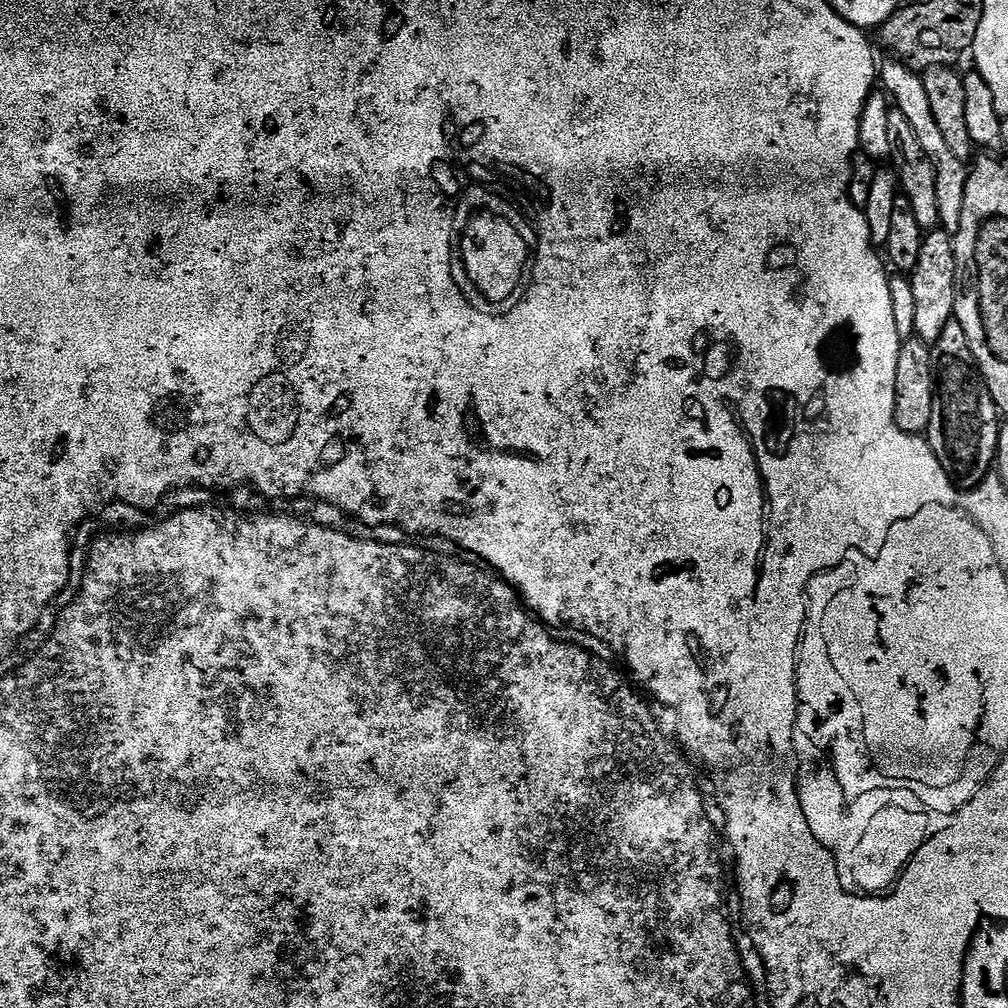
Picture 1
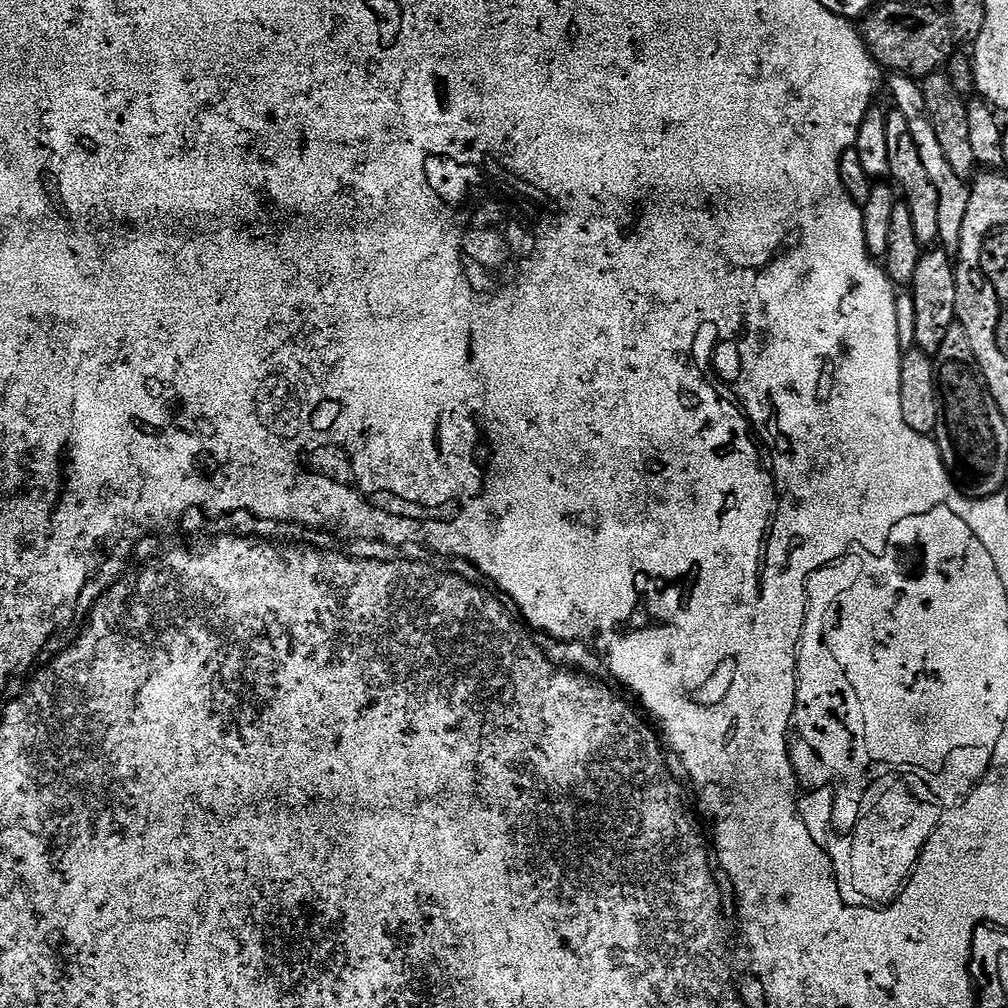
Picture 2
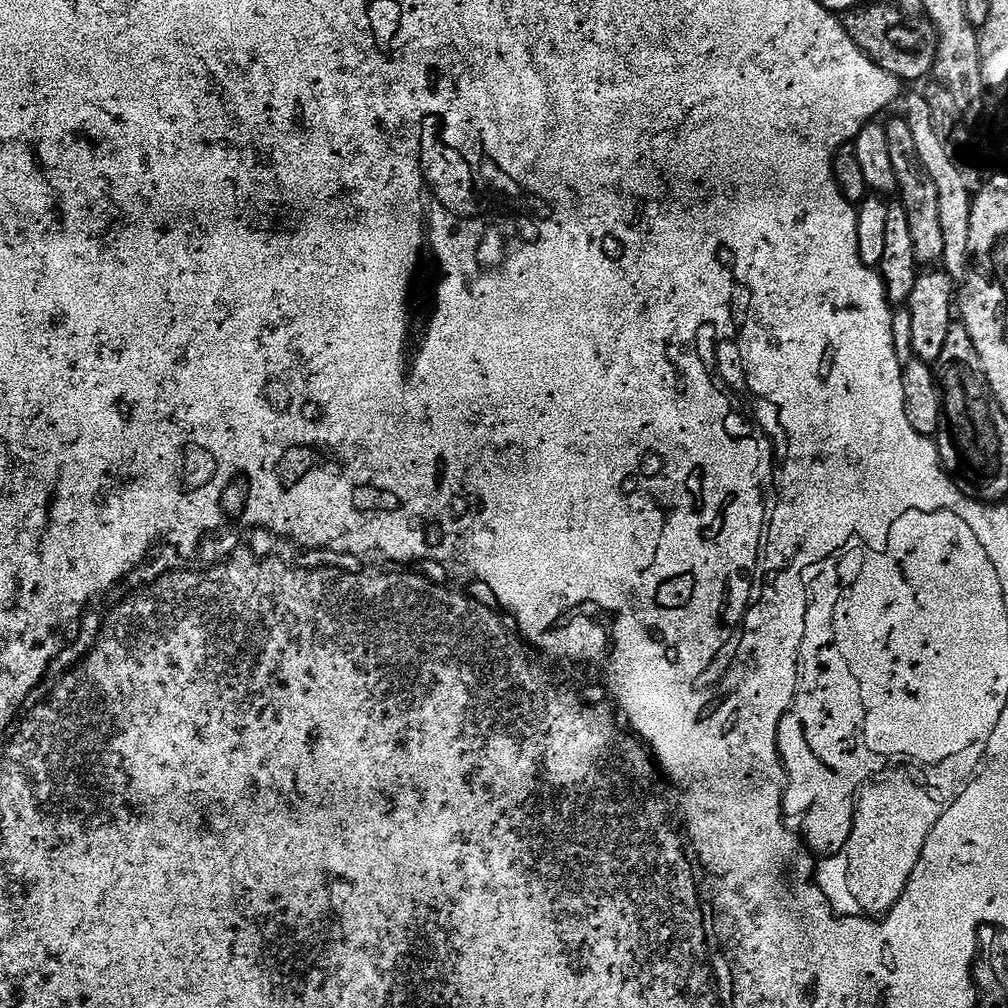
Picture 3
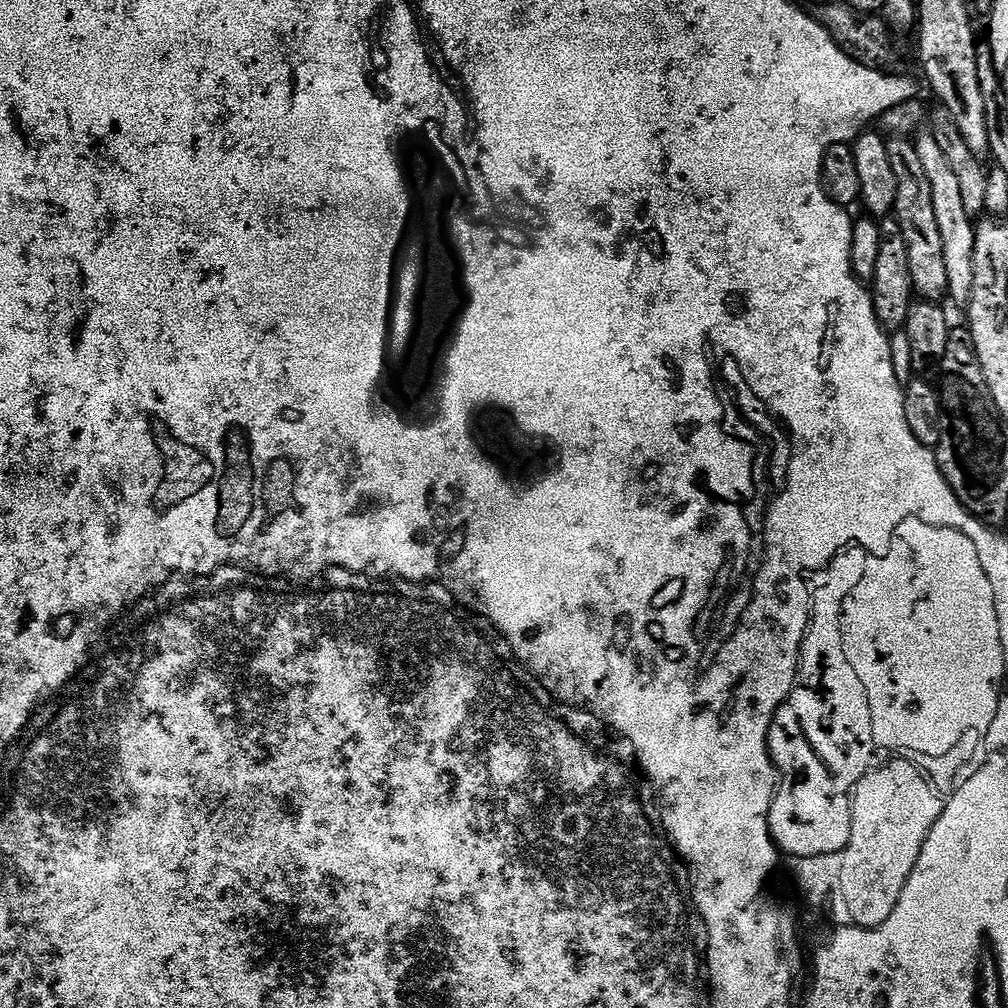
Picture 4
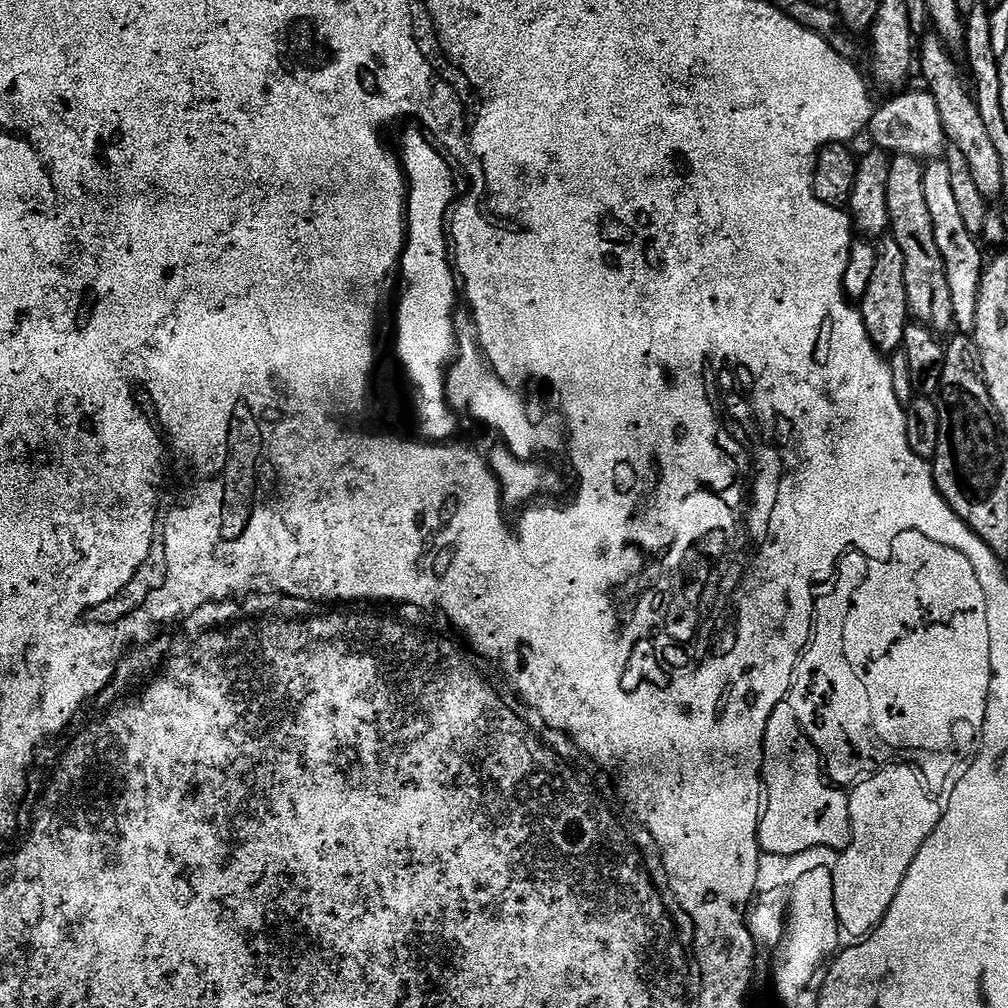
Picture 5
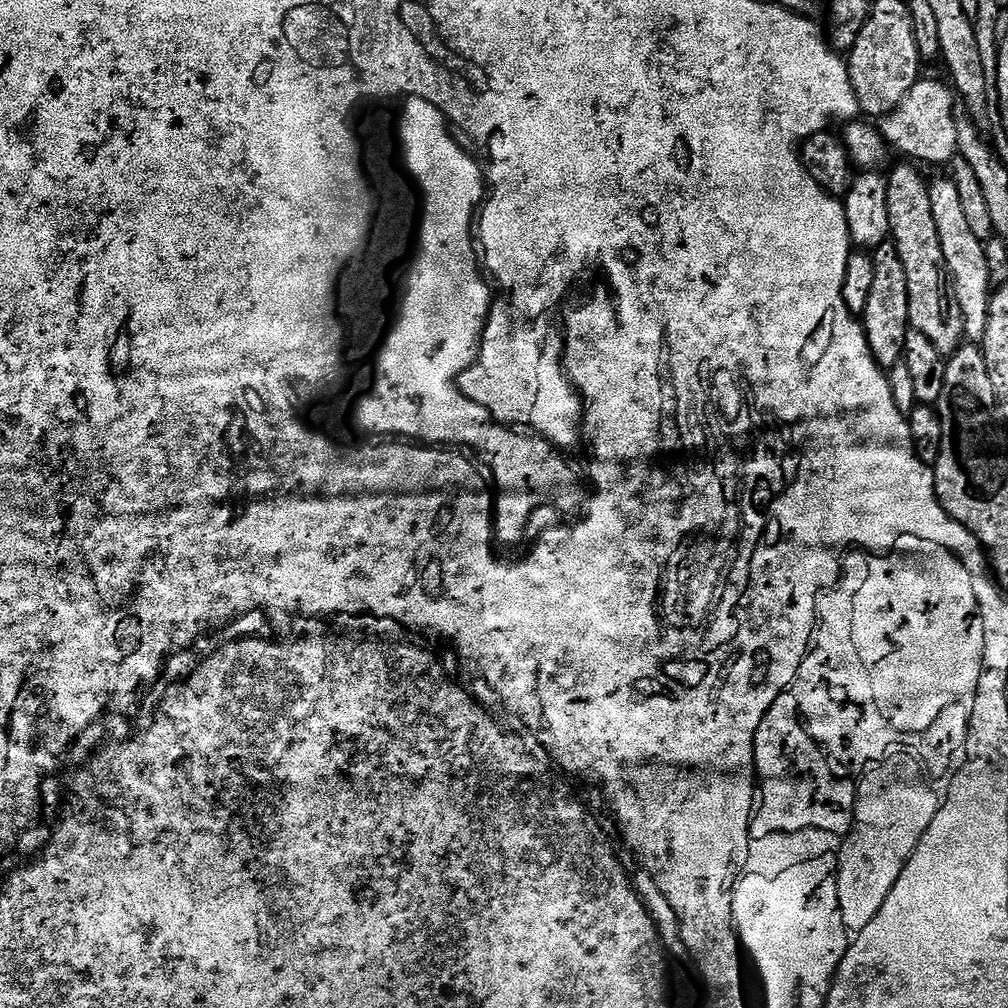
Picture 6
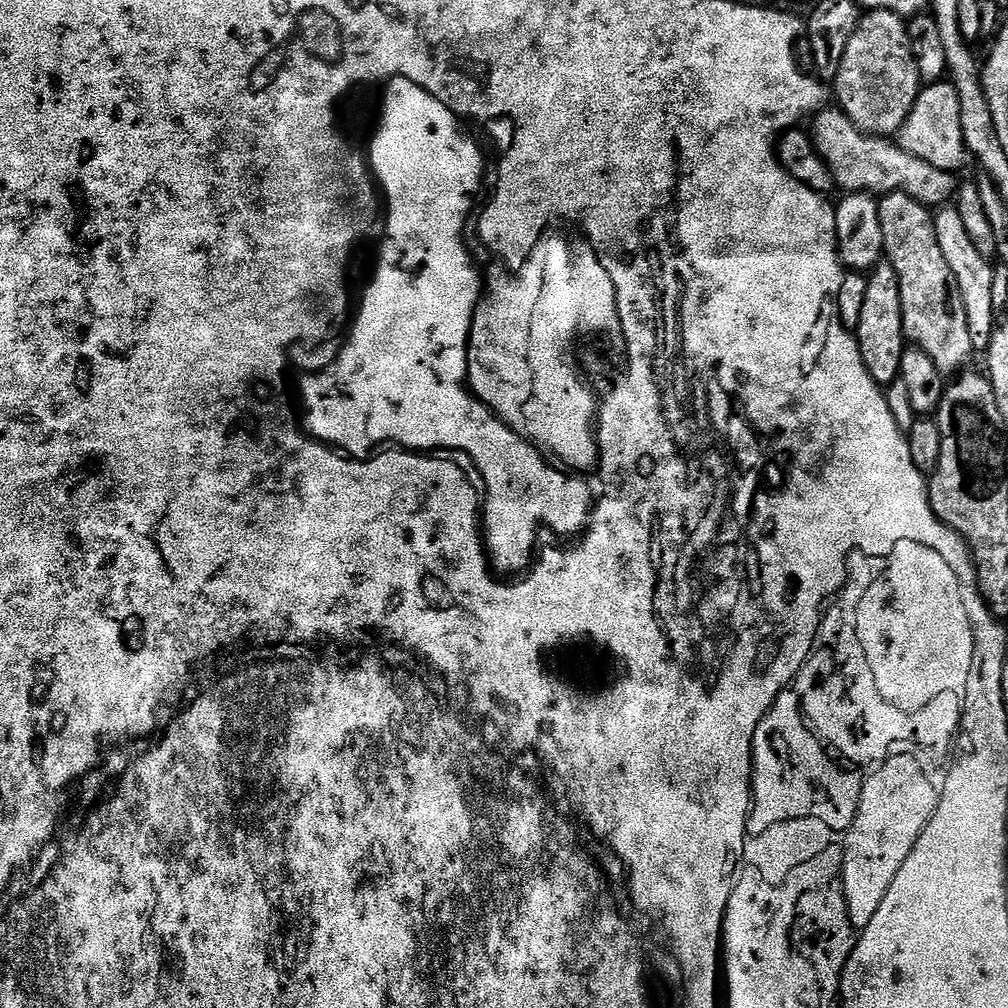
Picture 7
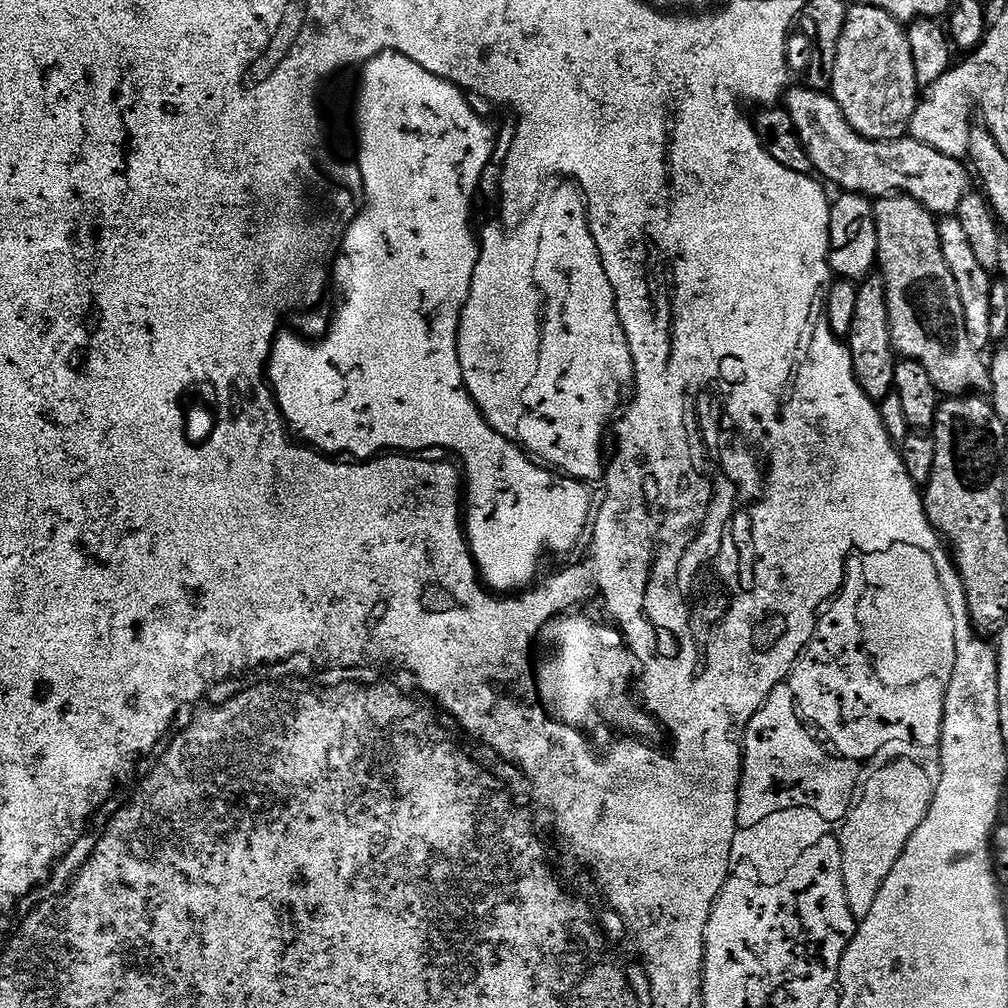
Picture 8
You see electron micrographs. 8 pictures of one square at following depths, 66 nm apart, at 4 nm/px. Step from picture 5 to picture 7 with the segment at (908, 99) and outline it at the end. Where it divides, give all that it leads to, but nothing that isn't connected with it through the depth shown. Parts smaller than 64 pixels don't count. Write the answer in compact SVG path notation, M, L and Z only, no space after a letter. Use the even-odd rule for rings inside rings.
M932 82L921 87L904 124L898 133L901 148L933 164L936 168L956 170L960 155L965 155L964 139L960 129L958 94L951 82Z

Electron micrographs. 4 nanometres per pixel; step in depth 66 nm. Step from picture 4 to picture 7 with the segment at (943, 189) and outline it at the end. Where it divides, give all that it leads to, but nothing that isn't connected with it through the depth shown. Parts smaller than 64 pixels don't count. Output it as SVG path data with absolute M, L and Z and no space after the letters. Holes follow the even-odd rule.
M941 207L935 213L936 233L938 234L938 246L942 246L942 255L952 271L952 278L956 281L956 288L962 298L962 306L966 310L966 326L970 330L970 342L973 349L987 349L992 330L998 323L998 313L994 310L994 303L991 297L990 284L993 265L989 257L982 255L974 246L974 242L968 233L969 221L960 217L956 208Z

